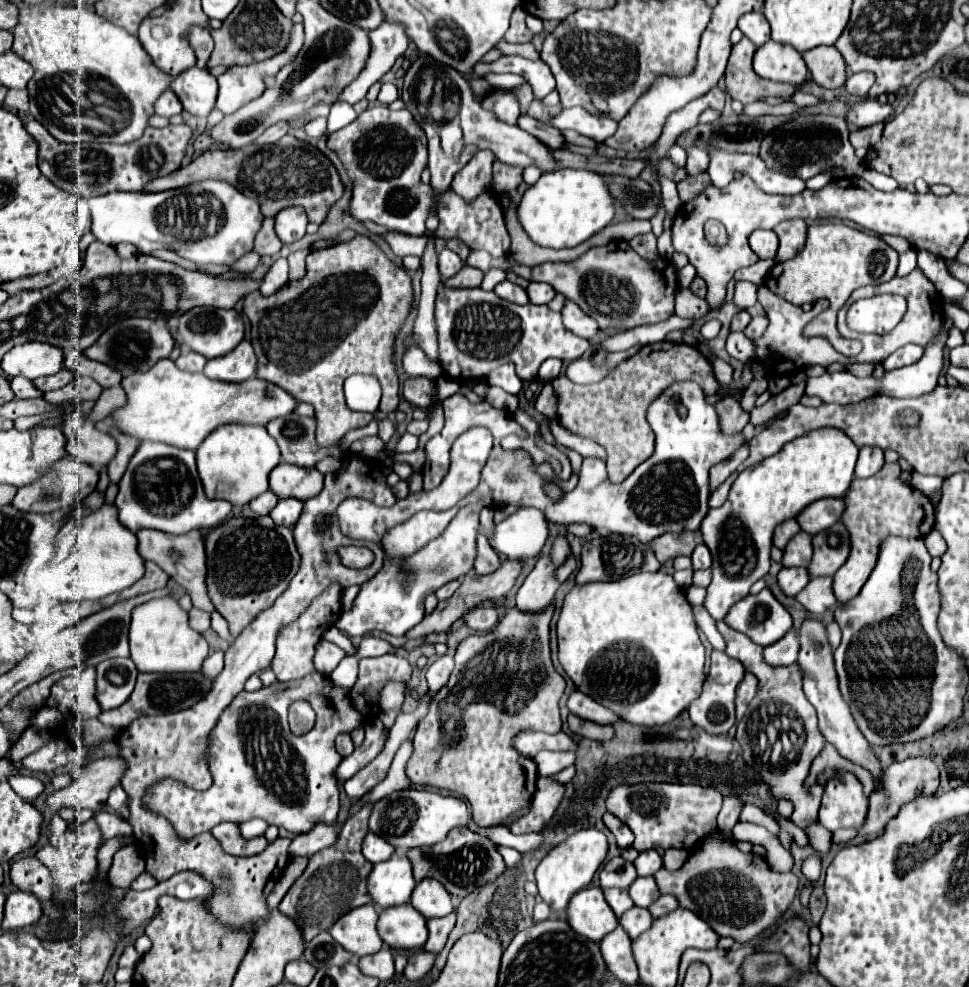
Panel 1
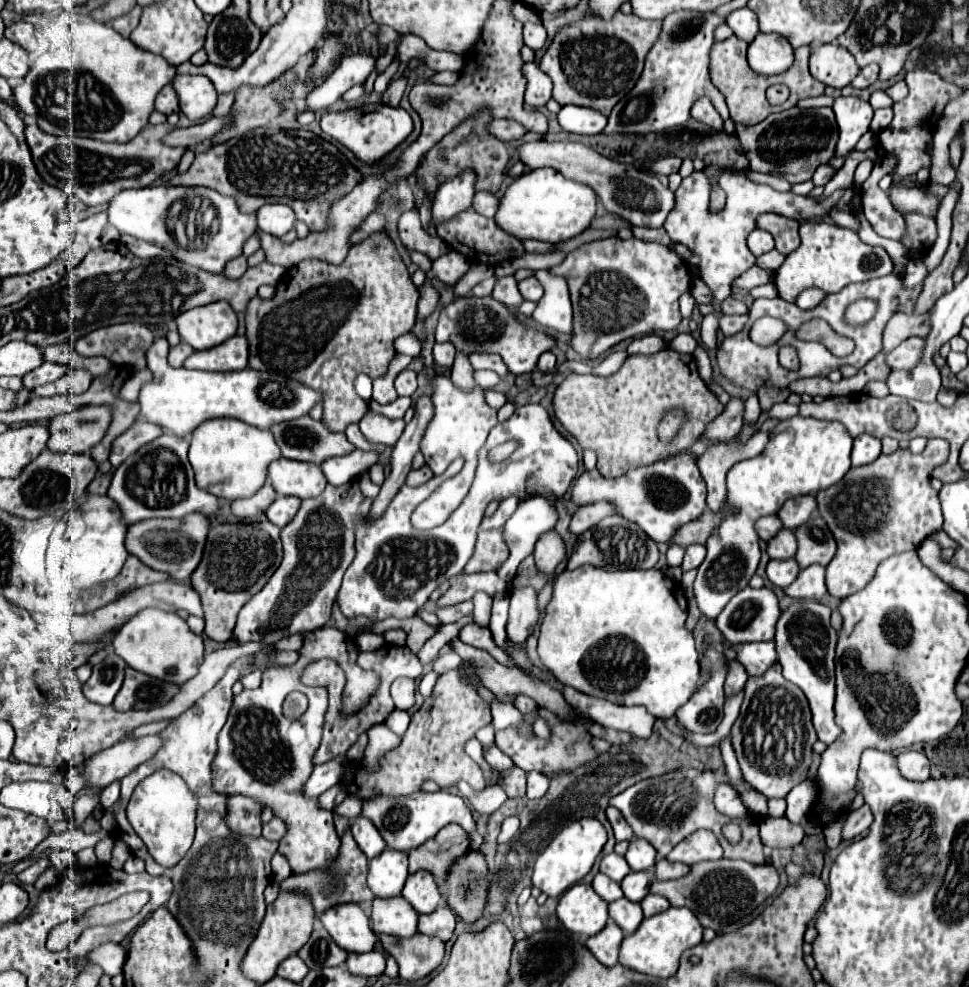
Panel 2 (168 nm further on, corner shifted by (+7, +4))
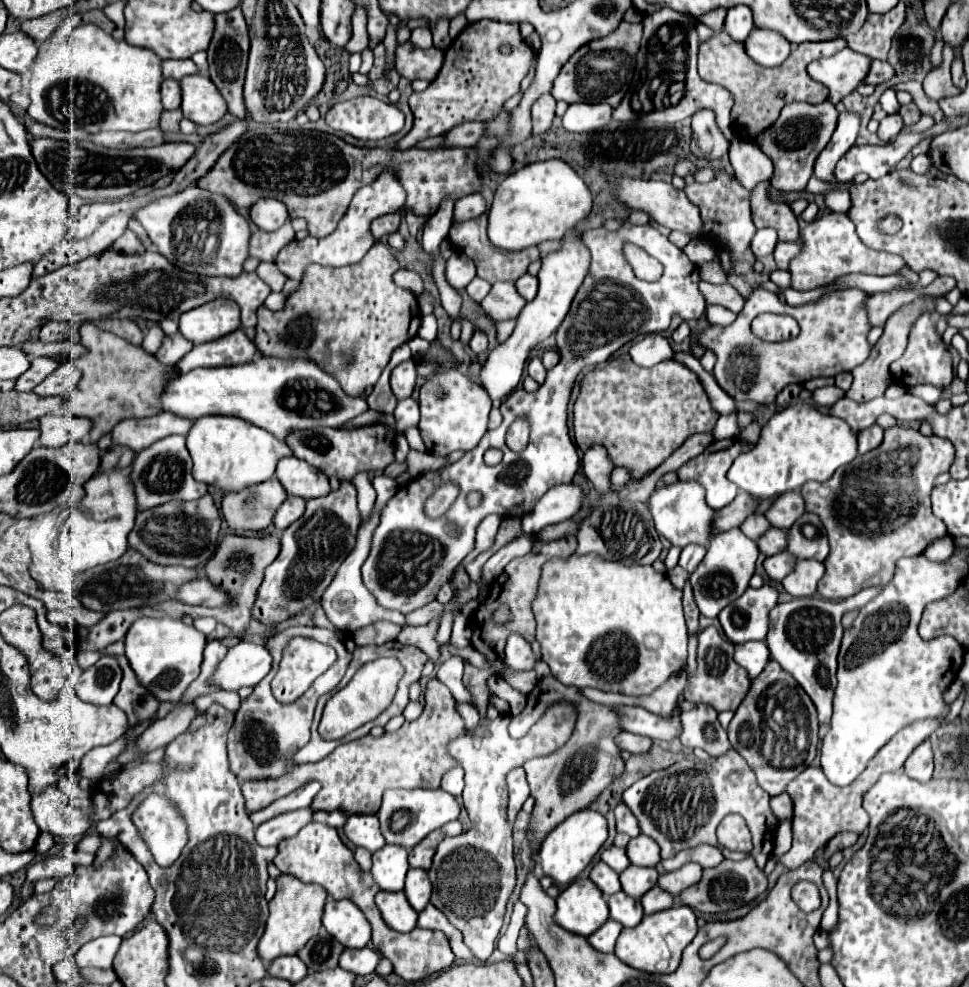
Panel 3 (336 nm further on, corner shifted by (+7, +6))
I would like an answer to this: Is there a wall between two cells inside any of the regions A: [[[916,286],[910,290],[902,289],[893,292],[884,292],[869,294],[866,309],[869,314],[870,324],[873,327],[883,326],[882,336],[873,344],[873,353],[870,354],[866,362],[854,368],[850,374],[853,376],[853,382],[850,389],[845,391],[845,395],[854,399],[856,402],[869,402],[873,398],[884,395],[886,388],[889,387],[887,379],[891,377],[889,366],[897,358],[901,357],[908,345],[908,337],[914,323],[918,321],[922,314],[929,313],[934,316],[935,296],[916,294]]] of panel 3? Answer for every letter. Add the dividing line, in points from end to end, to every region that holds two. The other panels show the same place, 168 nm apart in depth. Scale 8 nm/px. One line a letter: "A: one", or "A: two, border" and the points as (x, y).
A: two, border (922, 296), (914, 298), (898, 307), (885, 320), (884, 325)

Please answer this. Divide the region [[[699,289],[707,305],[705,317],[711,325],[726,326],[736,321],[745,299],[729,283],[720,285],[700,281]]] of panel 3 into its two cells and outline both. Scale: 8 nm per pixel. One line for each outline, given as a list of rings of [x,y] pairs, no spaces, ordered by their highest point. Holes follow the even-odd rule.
[[[700,281],[699,289],[702,296],[704,296],[706,305],[724,306],[736,315],[744,307],[745,299],[729,283],[714,285],[706,281]]]
[[[707,305],[705,317],[711,325],[726,326],[733,324],[736,321],[737,315],[731,310],[724,308],[724,306]]]

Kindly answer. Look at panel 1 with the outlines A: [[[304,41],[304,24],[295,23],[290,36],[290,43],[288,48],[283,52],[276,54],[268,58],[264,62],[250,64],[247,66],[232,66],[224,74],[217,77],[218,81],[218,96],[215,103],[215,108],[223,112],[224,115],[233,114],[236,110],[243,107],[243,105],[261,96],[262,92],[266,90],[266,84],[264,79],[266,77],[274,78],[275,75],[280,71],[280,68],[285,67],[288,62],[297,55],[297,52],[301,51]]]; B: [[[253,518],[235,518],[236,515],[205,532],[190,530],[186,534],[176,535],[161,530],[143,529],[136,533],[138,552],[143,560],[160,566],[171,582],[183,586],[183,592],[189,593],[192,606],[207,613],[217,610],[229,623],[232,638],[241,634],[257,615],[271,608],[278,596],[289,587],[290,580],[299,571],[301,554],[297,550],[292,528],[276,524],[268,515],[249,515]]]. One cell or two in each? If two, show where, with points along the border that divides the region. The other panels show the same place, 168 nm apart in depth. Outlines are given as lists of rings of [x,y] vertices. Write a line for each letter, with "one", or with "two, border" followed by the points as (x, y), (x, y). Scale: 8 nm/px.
A: one
B: two, border (204, 534), (205, 587), (208, 597), (216, 609)

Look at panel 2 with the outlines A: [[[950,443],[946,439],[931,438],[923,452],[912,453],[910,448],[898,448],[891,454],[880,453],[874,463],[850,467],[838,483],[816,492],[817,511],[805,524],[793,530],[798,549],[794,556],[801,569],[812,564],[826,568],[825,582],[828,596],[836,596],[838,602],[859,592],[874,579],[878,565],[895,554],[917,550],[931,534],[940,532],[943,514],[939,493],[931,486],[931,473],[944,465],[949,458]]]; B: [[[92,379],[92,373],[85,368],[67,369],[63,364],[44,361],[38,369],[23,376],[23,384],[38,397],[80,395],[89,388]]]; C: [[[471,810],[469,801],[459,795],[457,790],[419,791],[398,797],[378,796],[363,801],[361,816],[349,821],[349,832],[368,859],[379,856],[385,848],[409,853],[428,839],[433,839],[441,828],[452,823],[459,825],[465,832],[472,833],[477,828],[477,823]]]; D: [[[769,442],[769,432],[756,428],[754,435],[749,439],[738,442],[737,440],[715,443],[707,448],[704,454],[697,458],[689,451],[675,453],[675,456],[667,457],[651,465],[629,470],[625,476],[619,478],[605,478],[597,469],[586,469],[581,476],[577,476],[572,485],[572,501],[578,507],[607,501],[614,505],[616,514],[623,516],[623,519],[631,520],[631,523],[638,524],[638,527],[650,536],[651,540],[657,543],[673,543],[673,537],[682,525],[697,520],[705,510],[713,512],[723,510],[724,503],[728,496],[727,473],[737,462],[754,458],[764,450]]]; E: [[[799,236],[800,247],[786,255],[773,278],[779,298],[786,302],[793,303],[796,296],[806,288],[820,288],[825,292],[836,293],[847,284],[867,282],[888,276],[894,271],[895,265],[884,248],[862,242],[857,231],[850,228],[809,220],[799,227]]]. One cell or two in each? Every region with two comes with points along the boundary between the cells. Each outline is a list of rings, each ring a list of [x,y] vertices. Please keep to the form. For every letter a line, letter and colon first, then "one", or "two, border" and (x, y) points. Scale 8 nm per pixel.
A: two, border (816, 511), (825, 522), (836, 546), (832, 559), (824, 566)
B: two, border (67, 369), (53, 381), (38, 385), (32, 392)
C: two, border (361, 815), (363, 814), (377, 829), (387, 847)
D: two, border (697, 458), (697, 469), (706, 487), (705, 501), (707, 508)
E: one

